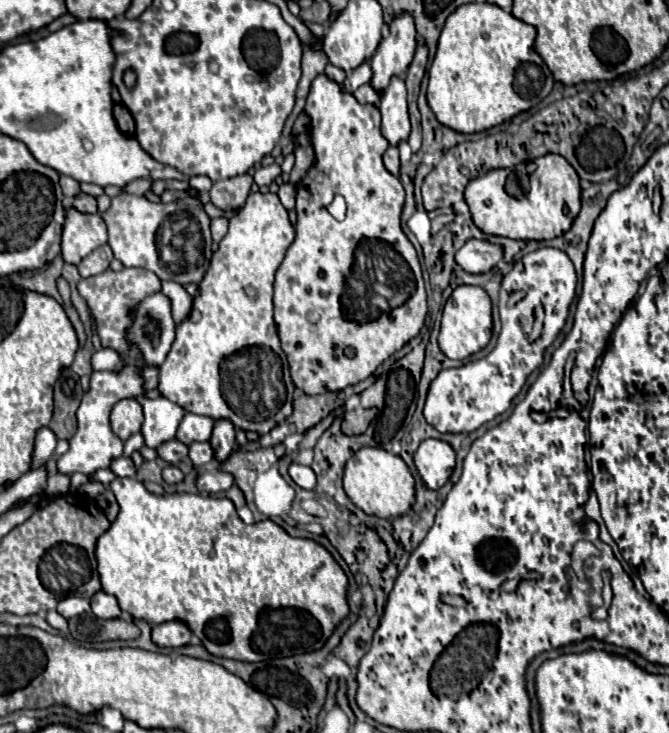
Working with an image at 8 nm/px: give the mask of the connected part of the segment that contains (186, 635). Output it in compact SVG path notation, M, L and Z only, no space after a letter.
M172 620L172 622L164 622L152 628L152 642L162 646L162 648L178 648L178 646L186 646L190 644L192 632L188 630L188 626L184 622Z

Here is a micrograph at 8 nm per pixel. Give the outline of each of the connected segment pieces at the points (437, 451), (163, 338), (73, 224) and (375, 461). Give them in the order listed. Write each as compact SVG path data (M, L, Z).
M428 438L418 446L414 454L414 464L426 486L430 490L438 490L450 480L450 474L454 470L454 458L456 452L448 442Z
M162 292L148 296L138 304L132 320L134 324L128 340L140 346L142 358L148 364L160 366L170 352L176 330L170 314L170 300Z
M76 208L68 210L62 232L64 262L78 266L84 256L106 244L106 240L106 224L100 214L82 214Z
M360 448L348 460L344 470L344 490L360 510L386 520L396 520L408 514L416 496L414 476L408 470L406 462L382 448Z

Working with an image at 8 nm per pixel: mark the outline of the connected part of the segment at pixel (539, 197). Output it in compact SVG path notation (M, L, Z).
M546 154L546 156L536 158L534 162L536 162L536 170L530 174L530 178L526 170L500 168L468 182L466 192L464 192L466 204L470 206L474 224L484 234L508 236L514 240L552 240L556 236L562 236L572 226L574 218L580 212L580 178L576 170L560 154Z

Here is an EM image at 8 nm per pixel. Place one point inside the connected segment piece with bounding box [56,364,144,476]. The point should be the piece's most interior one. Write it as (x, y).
(94, 446)

